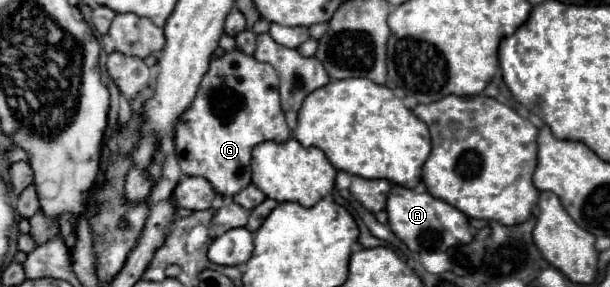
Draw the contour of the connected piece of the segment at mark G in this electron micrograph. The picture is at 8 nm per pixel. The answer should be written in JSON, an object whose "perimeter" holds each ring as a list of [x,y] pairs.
{"perimeter":[[[232,50],[210,62],[194,102],[176,124],[174,150],[184,174],[202,176],[218,196],[234,198],[252,182],[252,148],[266,140],[282,144],[288,138],[290,128],[280,108],[276,72],[240,50]]]}

